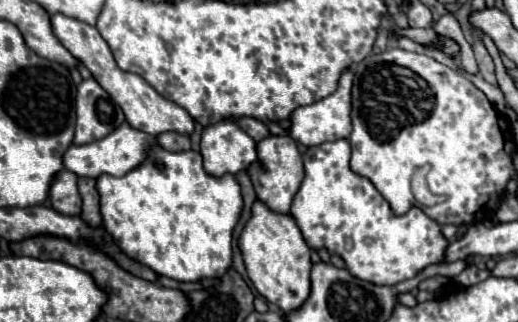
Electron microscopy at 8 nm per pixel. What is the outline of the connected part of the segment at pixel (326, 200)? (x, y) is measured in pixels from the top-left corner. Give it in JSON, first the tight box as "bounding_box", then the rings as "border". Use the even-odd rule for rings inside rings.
{"bounding_box":[292,139,450,285],"border":[[[346,139],[308,149],[304,155],[306,177],[294,197],[292,217],[310,247],[326,247],[340,255],[354,277],[374,285],[396,285],[444,259],[444,247],[450,241],[442,235],[442,227],[418,207],[406,215],[394,215],[380,193],[376,199],[376,187],[350,169],[350,143]],[[346,239],[352,241],[350,249],[346,249]]]}

